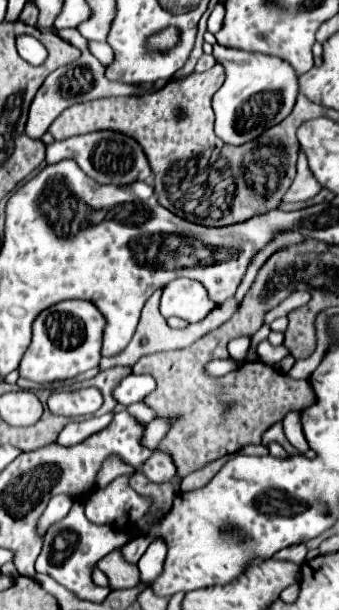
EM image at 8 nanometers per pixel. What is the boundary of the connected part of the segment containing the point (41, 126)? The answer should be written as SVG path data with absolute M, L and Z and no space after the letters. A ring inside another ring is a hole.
M63 29L57 33L61 39L69 41L71 45L75 47L81 47L81 57L71 63L71 65L65 65L57 71L53 71L45 83L39 87L37 91L37 97L33 99L31 103L31 109L29 109L29 119L27 119L27 125L25 125L25 133L31 137L31 139L41 139L41 135L49 129L49 125L71 105L75 103L85 103L85 101L93 101L93 99L101 99L101 97L143 97L147 93L153 93L157 91L157 87L151 87L151 89L141 89L141 87L135 87L135 85L123 85L123 83L113 83L113 81L107 81L105 79L105 67L99 59L95 59L87 49L85 49L85 39L81 35L77 35L75 29Z

